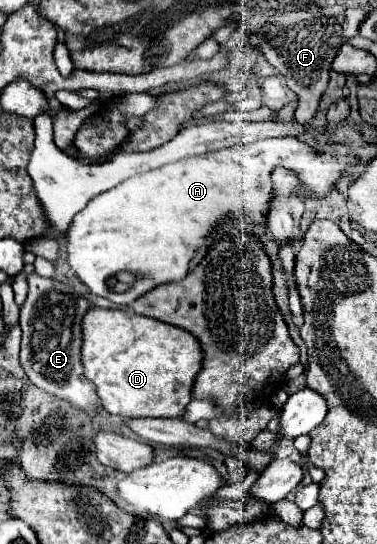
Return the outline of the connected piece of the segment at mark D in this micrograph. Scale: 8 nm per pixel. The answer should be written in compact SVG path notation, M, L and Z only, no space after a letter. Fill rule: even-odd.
M89 308L81 324L83 344L81 344L81 364L83 376L95 382L101 406L115 416L125 418L179 418L191 400L193 380L201 368L201 346L187 330L177 326L137 316L129 310L107 310Z

